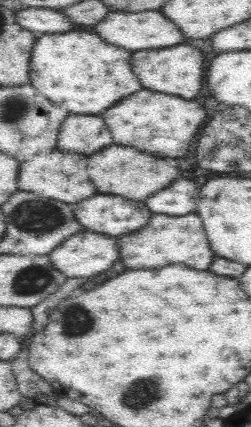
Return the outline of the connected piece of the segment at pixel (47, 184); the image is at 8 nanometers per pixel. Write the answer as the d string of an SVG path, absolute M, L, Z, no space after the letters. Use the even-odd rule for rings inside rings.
M54 150L50 154L34 156L32 160L20 164L18 188L24 192L36 192L38 195L66 204L74 204L74 202L86 200L88 196L96 194L92 180L86 176L86 158L78 156L78 160L74 160L72 154L64 154L58 150Z

